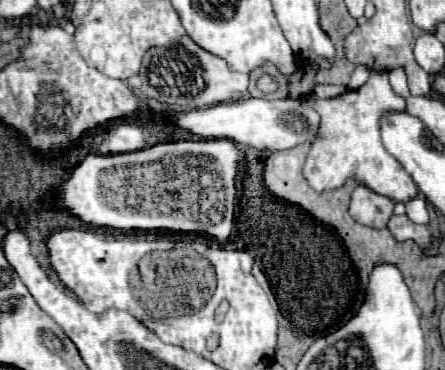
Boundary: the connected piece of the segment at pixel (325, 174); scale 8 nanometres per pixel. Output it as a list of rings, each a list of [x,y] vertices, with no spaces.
[[[372,72],[368,82],[362,88],[344,92],[342,96],[336,96],[336,98],[330,98],[330,100],[320,100],[320,98],[312,96],[312,108],[320,114],[320,136],[312,142],[312,148],[308,152],[308,158],[306,158],[306,164],[304,164],[304,170],[302,170],[302,176],[306,178],[306,182],[312,190],[316,190],[316,192],[338,190],[348,180],[356,180],[358,184],[364,184],[372,192],[388,196],[394,202],[408,202],[414,196],[418,196],[418,188],[412,182],[410,174],[402,168],[402,164],[392,154],[388,154],[384,150],[382,140],[380,140],[380,120],[382,120],[382,116],[386,116],[388,112],[404,112],[406,110],[404,98],[400,98],[392,92],[386,72]]]

